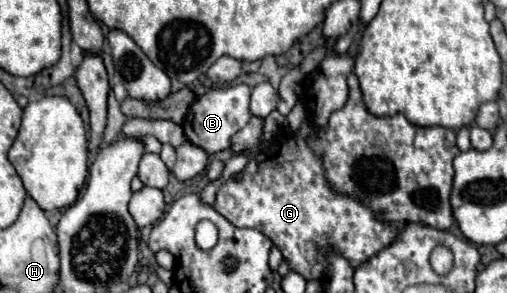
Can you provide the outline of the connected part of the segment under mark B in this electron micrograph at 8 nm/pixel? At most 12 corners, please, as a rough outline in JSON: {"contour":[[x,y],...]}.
{"contour":[[250,87],[210,89],[184,117],[208,155],[230,149],[250,119]]}

